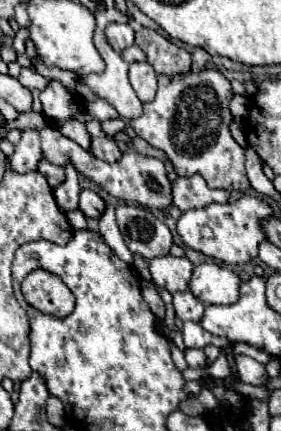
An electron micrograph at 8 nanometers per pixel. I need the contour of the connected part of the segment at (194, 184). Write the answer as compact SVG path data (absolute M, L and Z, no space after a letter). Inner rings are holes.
M200 175L178 177L172 181L172 203L180 211L200 209L210 203L226 203L230 193L226 189L210 189Z

